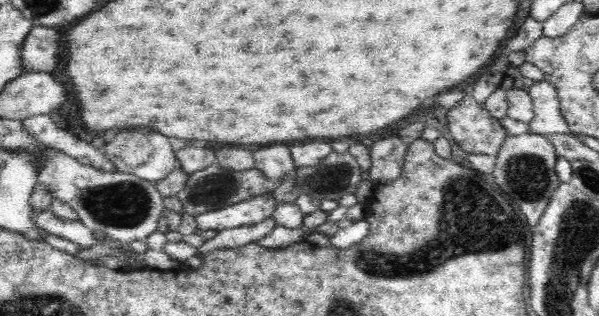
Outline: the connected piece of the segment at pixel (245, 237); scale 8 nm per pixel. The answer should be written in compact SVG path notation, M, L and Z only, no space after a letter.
M271 216L269 219L264 219L264 221L260 221L260 223L255 223L254 225L223 229L219 231L216 237L206 239L197 250L203 256L214 250L242 247L247 243L254 243L258 239L266 237L276 226L276 220Z

